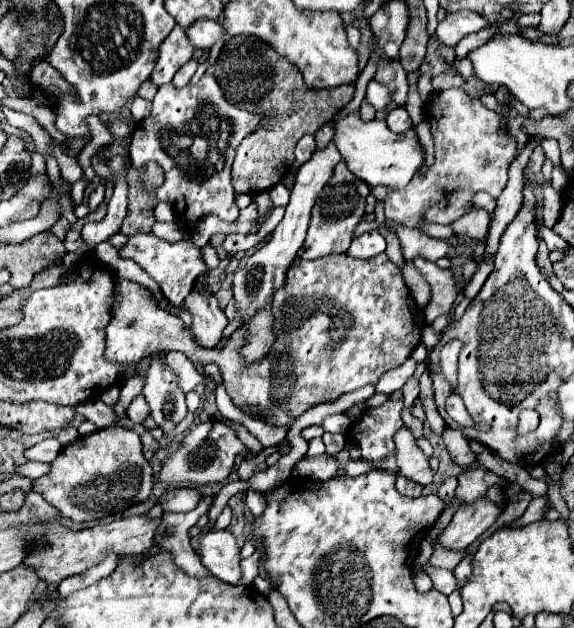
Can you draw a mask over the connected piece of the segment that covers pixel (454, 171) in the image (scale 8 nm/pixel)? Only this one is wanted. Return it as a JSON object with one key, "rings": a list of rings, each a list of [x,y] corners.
{"rings":[[[453,87],[453,89],[433,93],[431,99],[425,103],[425,119],[431,125],[431,135],[435,143],[435,163],[427,167],[425,173],[419,169],[415,177],[409,181],[409,185],[401,189],[387,189],[387,187],[371,189],[377,201],[383,203],[385,217],[411,229],[419,229],[423,223],[451,225],[455,219],[463,217],[463,213],[475,209],[473,195],[477,191],[485,191],[493,199],[497,199],[503,187],[507,185],[507,169],[517,155],[517,139],[513,135],[507,137],[509,131],[501,131],[503,113],[483,107],[479,98],[469,97],[463,89]]]}

